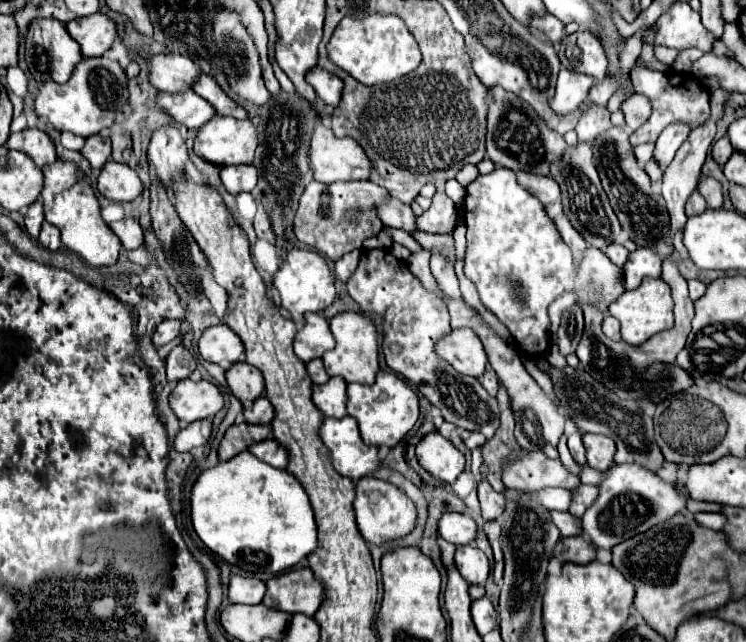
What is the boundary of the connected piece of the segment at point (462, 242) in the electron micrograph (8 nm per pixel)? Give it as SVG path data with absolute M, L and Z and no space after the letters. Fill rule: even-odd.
M456 224L452 236L454 236L456 260L464 260L464 254L466 254L466 226L464 224Z

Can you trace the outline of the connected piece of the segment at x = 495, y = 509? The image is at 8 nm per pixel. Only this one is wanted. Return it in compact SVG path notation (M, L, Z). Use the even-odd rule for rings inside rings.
M482 466L482 482L478 486L478 500L480 500L480 506L482 506L482 518L484 522L490 522L494 518L500 518L500 514L504 512L504 496L494 492L494 488L488 484L488 480L484 478L486 474L486 468Z

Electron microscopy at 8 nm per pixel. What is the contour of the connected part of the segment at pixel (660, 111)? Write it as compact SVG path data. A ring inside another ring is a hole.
M632 66L630 78L632 78L634 90L638 94L646 96L652 104L652 116L650 116L648 124L644 124L642 128L638 128L630 136L632 146L638 146L642 142L656 142L660 132L672 122L680 120L680 122L688 122L692 128L696 128L708 120L708 116L710 116L710 94L704 90L704 86L700 84L698 78L694 78L694 76L690 78L684 74L666 76L664 72L650 72L648 68L642 68L642 66Z

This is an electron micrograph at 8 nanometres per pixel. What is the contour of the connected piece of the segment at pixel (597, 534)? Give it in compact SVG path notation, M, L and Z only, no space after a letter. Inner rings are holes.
M620 464L604 472L604 480L598 484L598 498L586 510L582 520L582 534L590 538L596 548L610 550L612 546L642 534L644 530L672 518L676 512L686 508L684 496L676 492L674 484L662 482L650 470L644 470L638 464Z

